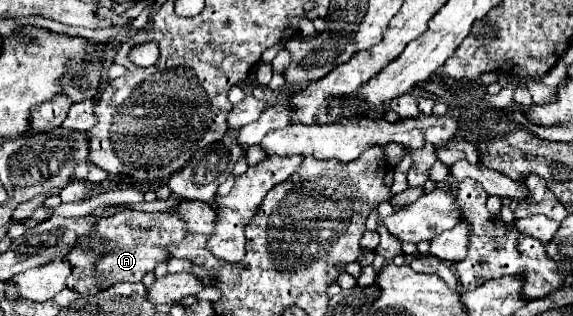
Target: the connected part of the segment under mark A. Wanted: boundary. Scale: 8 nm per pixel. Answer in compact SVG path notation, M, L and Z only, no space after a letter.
M125 210L115 216L103 218L97 224L93 236L85 236L73 244L67 260L73 264L73 272L67 278L67 286L81 292L81 296L95 296L97 292L111 288L119 282L141 282L147 272L163 260L169 260L169 246L181 242L187 236L183 218L171 212L143 212Z

